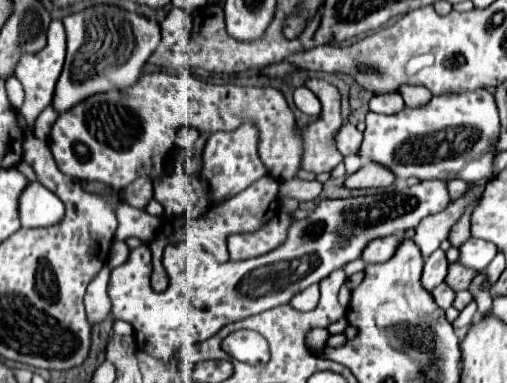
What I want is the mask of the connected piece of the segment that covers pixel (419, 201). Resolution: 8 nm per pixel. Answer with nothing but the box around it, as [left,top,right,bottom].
[107,180,451,362]

